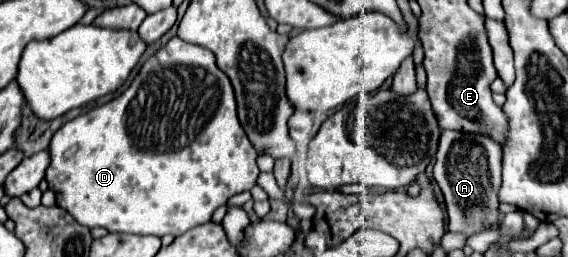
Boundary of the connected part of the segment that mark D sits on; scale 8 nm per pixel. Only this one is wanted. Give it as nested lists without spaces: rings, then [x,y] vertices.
[[[174,36],[168,40],[166,46],[162,46],[152,58],[148,58],[142,68],[140,74],[134,78],[134,82],[128,86],[128,90],[124,94],[120,94],[118,98],[76,116],[74,120],[66,122],[50,140],[48,146],[50,152],[50,166],[46,168],[46,182],[48,188],[52,192],[56,192],[56,204],[66,210],[72,218],[76,218],[78,224],[94,228],[94,226],[102,226],[108,232],[124,232],[124,234],[154,234],[154,236],[164,236],[164,234],[172,234],[172,236],[180,236],[186,230],[206,224],[212,218],[212,212],[218,206],[224,206],[226,200],[234,194],[240,194],[244,190],[250,190],[256,186],[258,180],[258,166],[256,166],[256,158],[258,152],[252,146],[250,138],[246,136],[244,128],[238,122],[236,116],[236,100],[234,100],[234,90],[230,88],[230,80],[228,76],[216,66],[216,58],[210,50],[184,42],[182,38]]]

